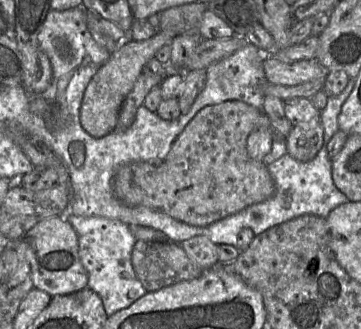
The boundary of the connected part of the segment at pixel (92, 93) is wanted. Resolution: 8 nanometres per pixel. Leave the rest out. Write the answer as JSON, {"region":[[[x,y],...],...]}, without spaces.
{"region":[[[158,32],[145,41],[121,43],[89,81],[82,100],[80,123],[94,138],[101,138],[115,129],[119,111],[126,96],[132,90],[143,66],[164,45],[170,44],[177,35],[173,32]]]}

